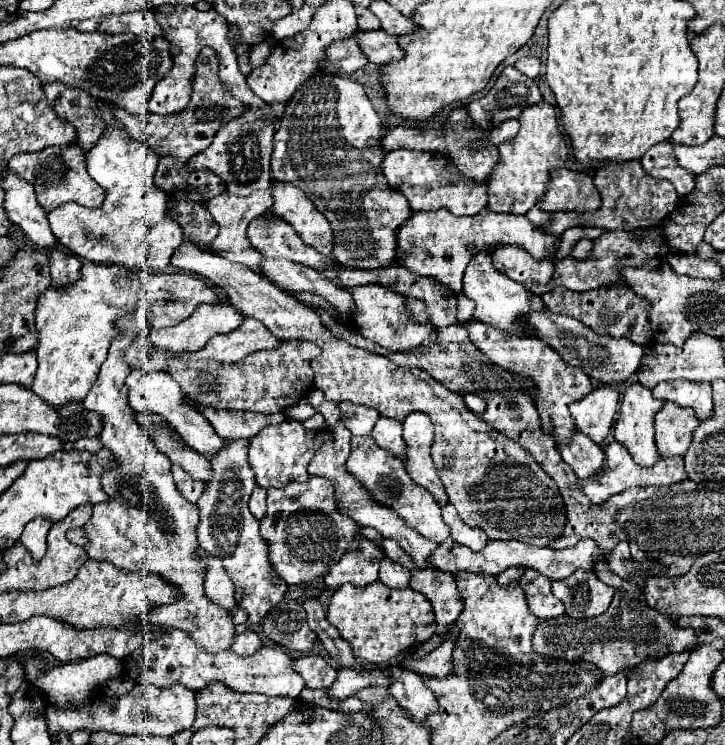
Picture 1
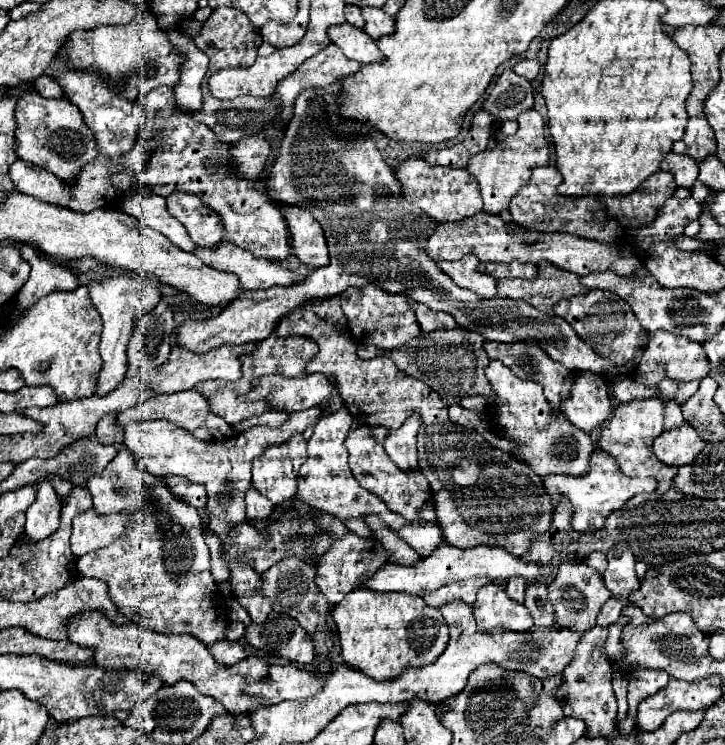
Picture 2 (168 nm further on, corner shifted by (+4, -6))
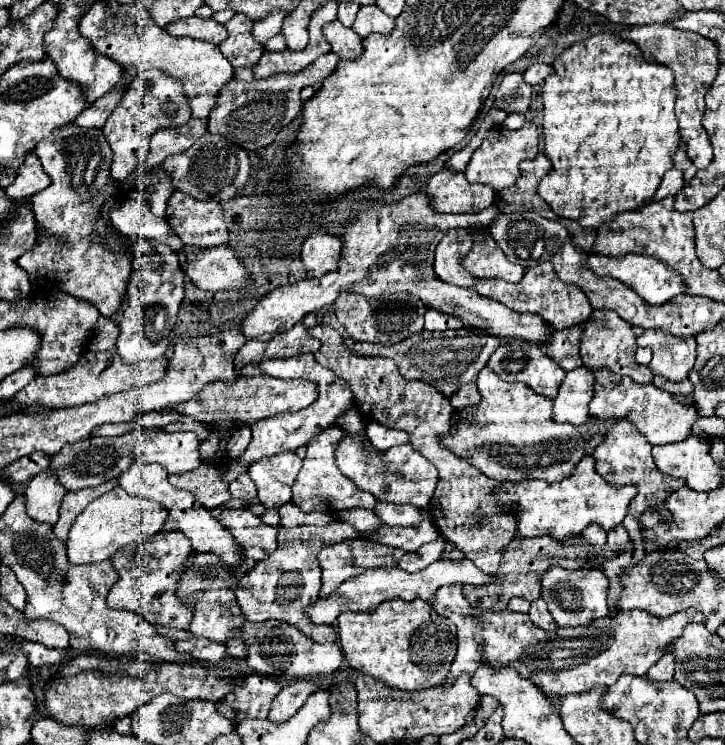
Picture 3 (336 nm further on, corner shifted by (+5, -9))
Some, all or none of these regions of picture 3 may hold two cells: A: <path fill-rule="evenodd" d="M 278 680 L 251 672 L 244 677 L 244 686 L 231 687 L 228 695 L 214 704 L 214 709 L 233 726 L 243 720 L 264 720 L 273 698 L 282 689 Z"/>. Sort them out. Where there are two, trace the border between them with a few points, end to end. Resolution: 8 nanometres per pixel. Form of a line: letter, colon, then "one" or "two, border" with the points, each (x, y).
A: one

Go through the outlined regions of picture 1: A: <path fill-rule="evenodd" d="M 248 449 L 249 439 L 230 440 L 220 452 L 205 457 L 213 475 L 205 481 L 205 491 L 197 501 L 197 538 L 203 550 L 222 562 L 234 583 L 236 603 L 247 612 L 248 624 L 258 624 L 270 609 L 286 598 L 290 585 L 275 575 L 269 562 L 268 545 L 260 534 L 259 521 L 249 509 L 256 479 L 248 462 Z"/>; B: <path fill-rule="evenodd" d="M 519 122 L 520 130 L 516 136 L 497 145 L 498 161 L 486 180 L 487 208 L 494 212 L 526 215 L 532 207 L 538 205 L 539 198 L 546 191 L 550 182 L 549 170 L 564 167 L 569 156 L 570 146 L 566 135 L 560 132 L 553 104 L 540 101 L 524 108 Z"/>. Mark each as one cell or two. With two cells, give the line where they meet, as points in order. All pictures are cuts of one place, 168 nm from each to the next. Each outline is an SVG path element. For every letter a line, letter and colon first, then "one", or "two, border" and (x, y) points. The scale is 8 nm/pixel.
A: one
B: one

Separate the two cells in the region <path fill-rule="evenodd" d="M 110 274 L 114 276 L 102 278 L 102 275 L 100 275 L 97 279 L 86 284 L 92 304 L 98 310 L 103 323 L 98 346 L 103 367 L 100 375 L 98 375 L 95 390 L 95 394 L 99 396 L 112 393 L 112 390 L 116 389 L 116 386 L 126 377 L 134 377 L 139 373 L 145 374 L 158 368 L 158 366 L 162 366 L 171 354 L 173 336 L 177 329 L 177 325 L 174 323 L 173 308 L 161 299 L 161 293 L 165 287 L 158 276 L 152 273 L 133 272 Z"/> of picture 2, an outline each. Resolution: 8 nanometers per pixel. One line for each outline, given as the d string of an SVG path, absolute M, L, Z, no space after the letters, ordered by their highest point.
M116 272L110 274L114 276L102 278L100 275L97 279L86 284L92 304L98 310L103 323L98 346L103 367L100 375L98 375L95 390L95 394L99 396L112 393L112 390L116 389L116 386L127 377L129 370L127 350L130 339L136 330L138 318L142 313L154 309L165 288L160 278L152 273L128 272L128 274L124 274L123 272Z
M163 299L153 310L142 313L128 345L127 377L145 374L162 366L171 354L176 329L173 308Z

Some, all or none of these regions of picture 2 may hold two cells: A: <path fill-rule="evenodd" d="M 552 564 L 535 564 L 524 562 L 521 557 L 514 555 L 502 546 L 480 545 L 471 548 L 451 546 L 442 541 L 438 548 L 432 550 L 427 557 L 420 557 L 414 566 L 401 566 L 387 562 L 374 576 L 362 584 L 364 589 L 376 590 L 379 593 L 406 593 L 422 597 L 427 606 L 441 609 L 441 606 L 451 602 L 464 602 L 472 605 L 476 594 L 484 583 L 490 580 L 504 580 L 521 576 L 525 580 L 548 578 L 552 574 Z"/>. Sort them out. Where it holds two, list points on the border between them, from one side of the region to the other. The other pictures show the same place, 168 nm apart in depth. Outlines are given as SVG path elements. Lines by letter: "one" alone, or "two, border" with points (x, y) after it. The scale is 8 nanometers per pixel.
A: two, border (490, 579), (487, 576), (479, 576), (456, 580), (434, 590), (426, 591), (421, 596)

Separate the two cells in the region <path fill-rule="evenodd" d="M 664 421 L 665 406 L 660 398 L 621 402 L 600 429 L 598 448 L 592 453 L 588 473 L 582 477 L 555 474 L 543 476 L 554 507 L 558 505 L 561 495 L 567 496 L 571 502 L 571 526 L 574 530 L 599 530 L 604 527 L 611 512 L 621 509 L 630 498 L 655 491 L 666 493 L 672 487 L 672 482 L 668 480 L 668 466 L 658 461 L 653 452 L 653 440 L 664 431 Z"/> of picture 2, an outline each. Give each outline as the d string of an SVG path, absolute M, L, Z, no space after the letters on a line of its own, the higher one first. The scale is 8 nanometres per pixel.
M651 397L646 399L621 402L614 410L612 417L601 427L598 448L605 450L616 458L618 468L629 477L654 477L658 481L657 491L666 493L672 482L668 480L668 466L658 461L653 452L653 440L664 431L665 406L660 398Z
M599 448L594 449L588 473L582 477L551 474L543 476L543 482L554 507L558 505L561 495L568 497L573 507L571 526L580 532L599 530L604 527L611 512L621 509L625 502L636 495L657 491L658 486L654 477L625 476L618 468L616 458Z

